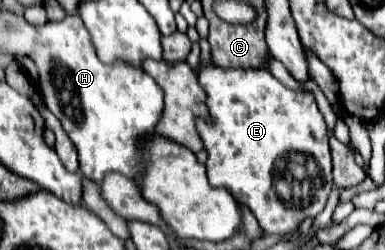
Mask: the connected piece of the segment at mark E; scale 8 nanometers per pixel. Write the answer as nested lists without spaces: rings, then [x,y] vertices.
[[[201,38],[199,46],[201,46],[201,56],[199,56],[201,68],[197,72],[197,78],[207,94],[205,106],[209,110],[209,122],[205,118],[197,118],[197,132],[209,154],[205,166],[207,166],[207,176],[211,186],[227,188],[237,202],[245,204],[255,214],[259,226],[267,234],[283,234],[295,228],[297,224],[301,224],[303,218],[317,216],[325,208],[333,182],[331,182],[331,150],[329,150],[327,126],[325,126],[323,114],[317,108],[313,94],[283,86],[277,78],[273,78],[263,68],[223,70],[211,62],[211,50],[207,40]]]

